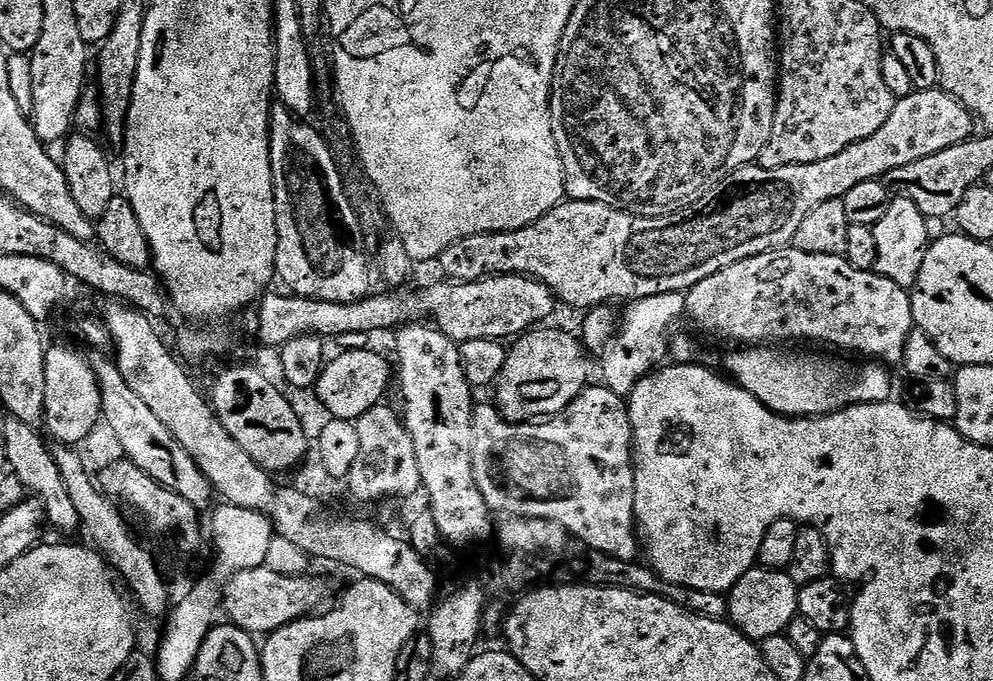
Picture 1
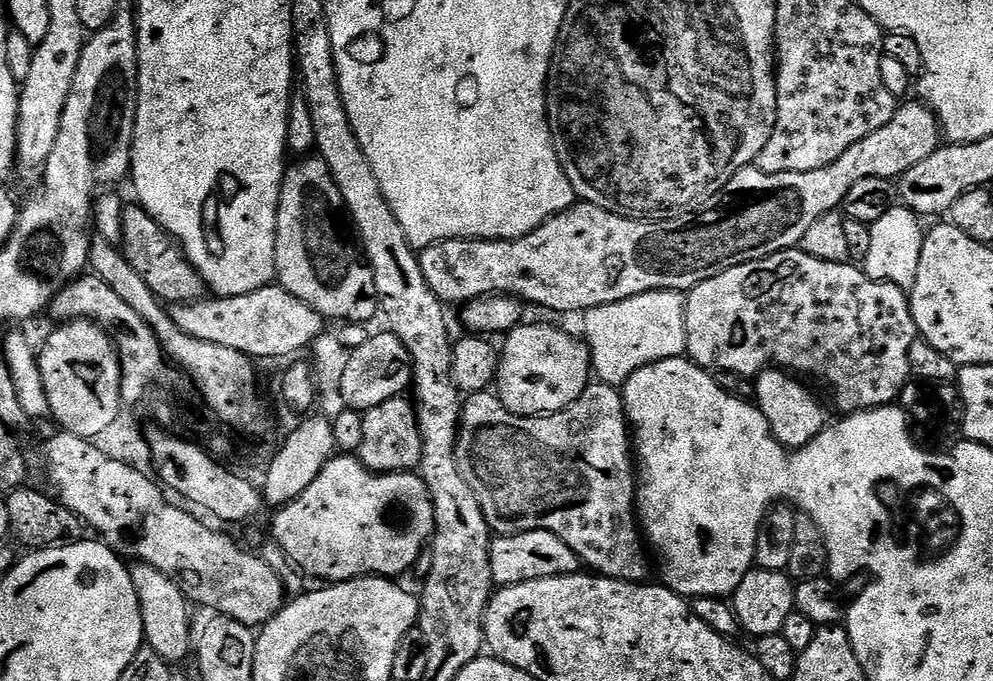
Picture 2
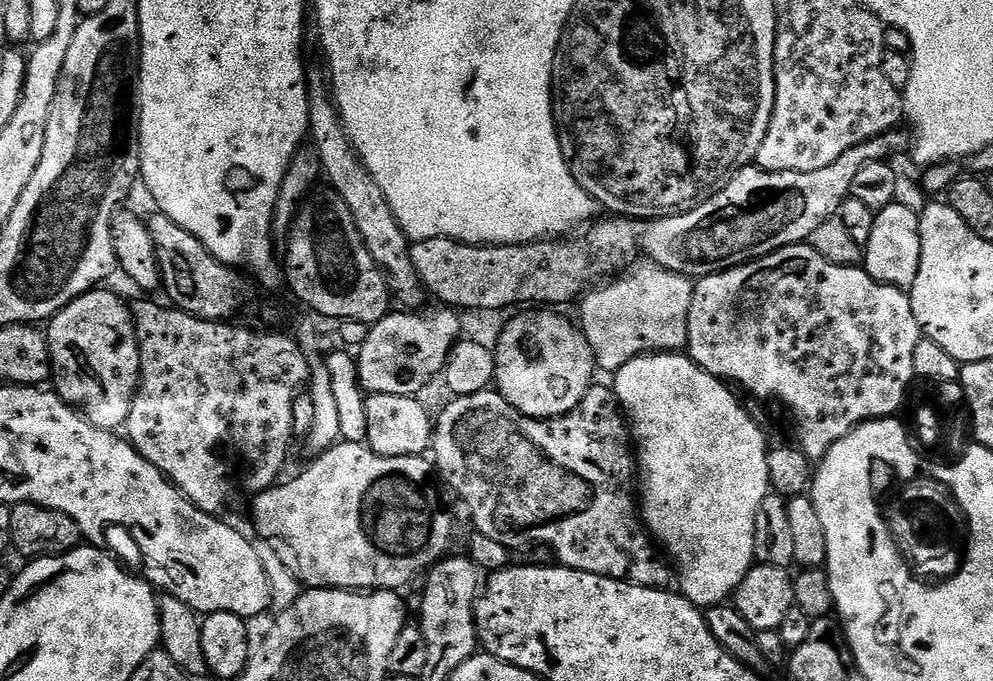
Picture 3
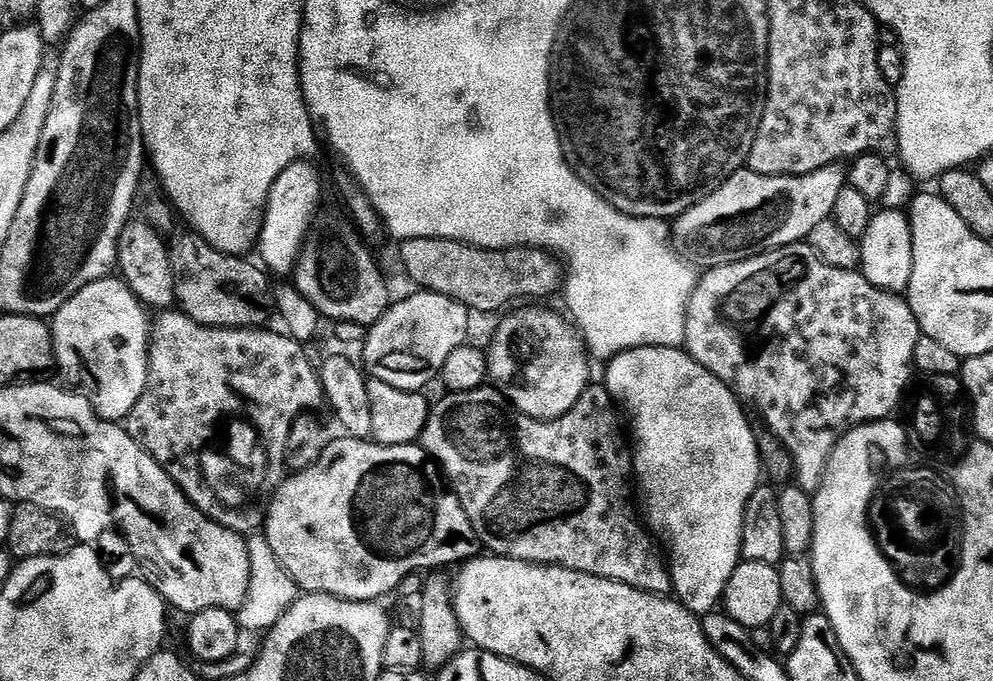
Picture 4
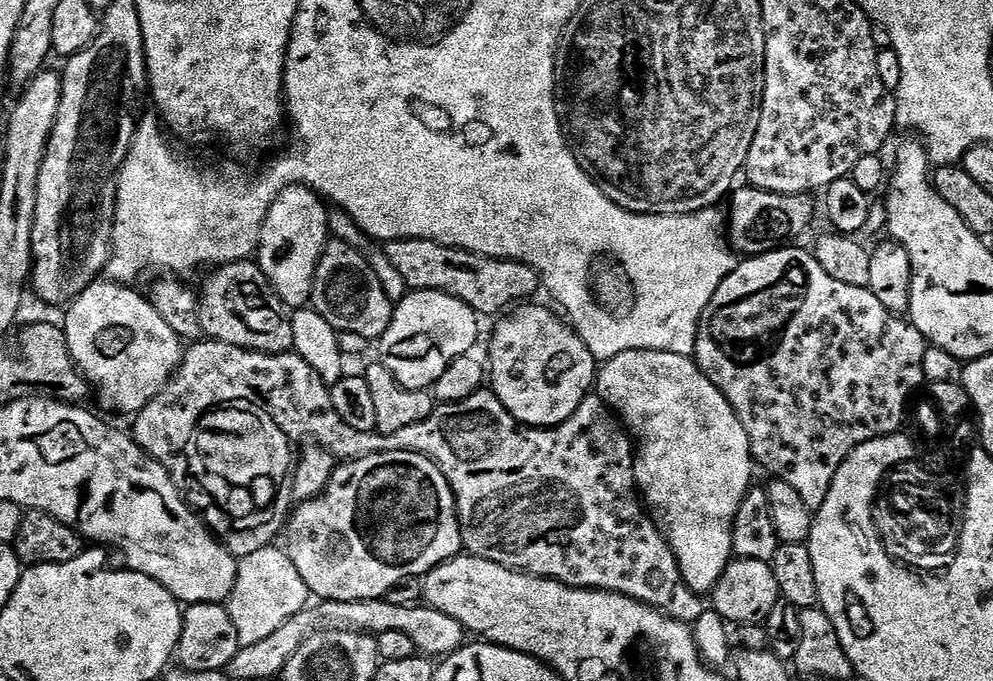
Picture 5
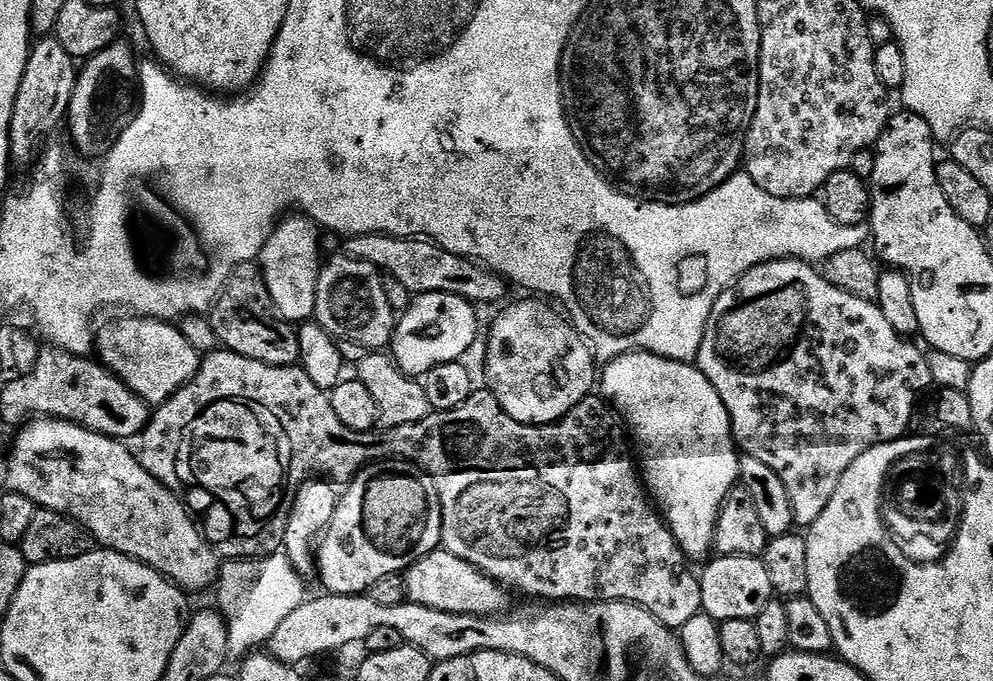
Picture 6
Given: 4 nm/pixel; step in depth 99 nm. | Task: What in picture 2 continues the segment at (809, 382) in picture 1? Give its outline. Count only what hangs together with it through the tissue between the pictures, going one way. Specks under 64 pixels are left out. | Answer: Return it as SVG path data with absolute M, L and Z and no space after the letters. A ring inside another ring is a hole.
M774 367L765 368L754 380L756 384L755 403L761 414L768 419L768 425L774 438L789 450L804 448L830 423L830 417L828 417L827 410L824 409L823 402L807 388L809 387L807 383L804 385L799 382L804 383L785 369Z

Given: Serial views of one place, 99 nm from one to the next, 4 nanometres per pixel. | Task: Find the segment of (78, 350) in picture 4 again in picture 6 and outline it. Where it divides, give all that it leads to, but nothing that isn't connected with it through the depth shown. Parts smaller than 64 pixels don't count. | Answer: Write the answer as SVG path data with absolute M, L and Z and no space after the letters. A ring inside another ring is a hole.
M124 314L121 320L112 320L104 329L97 331L94 336L94 348L98 355L99 363L110 369L134 394L146 401L149 406L165 404L182 386L186 386L194 378L200 368L201 353L196 352L180 332L175 323L166 320L150 320L146 316Z

